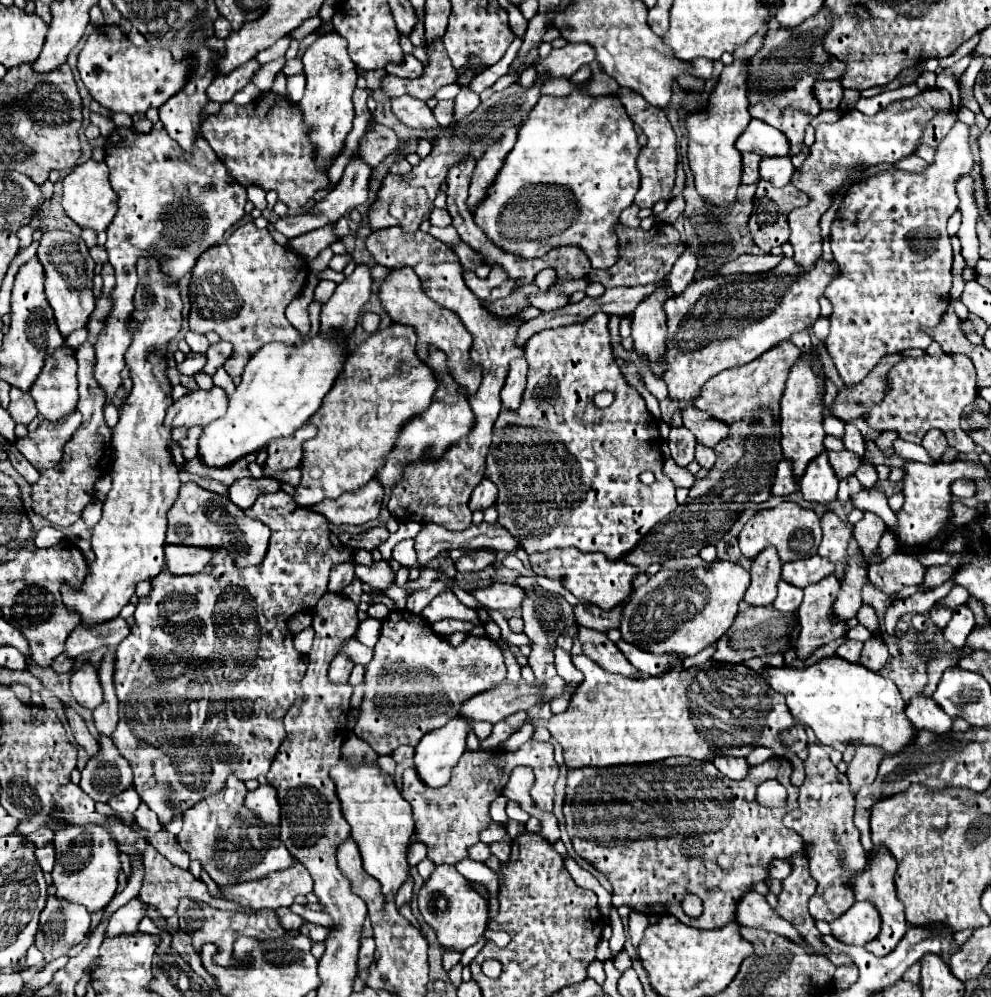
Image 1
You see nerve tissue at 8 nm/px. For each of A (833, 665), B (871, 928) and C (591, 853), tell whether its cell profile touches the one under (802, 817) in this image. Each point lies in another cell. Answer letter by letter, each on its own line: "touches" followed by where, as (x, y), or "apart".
A: touches (823, 745)
B: touches (843, 912)
C: touches (791, 828)

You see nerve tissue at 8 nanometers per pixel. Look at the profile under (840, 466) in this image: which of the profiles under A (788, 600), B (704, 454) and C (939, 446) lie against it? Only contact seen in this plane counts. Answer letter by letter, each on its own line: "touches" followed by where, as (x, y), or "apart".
A: apart
B: apart
C: apart

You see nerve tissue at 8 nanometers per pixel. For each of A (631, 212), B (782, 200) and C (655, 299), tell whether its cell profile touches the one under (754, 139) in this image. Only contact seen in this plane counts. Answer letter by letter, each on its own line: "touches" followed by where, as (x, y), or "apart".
A: apart
B: apart
C: apart

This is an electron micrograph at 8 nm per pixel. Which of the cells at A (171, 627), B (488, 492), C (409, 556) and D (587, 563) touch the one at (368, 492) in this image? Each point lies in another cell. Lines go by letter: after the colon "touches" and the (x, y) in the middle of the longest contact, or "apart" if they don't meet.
A: touches (319, 513)
B: apart
C: apart
D: apart

